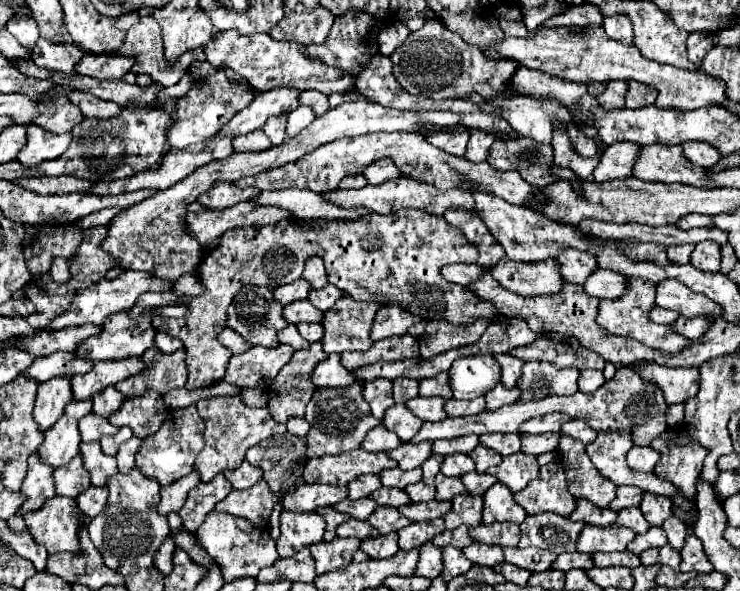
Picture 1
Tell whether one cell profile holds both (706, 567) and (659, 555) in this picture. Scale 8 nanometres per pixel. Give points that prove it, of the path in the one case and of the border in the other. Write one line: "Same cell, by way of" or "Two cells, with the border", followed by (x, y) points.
Two cells, with the border (679, 550), (681, 556), (680, 572)

